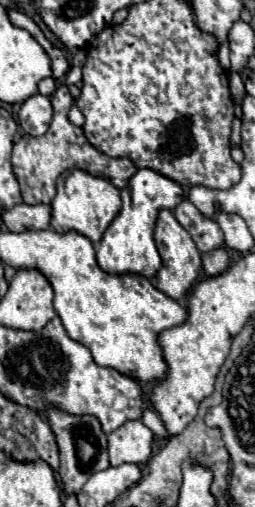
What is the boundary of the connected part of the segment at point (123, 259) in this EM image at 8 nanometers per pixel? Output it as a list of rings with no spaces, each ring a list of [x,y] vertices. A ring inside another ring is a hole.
[[[140,169],[122,191],[122,209],[108,225],[100,247],[96,251],[98,265],[108,273],[138,273],[152,279],[160,269],[160,253],[154,243],[154,223],[160,209],[174,209],[182,201],[182,187],[172,179],[152,171]]]

